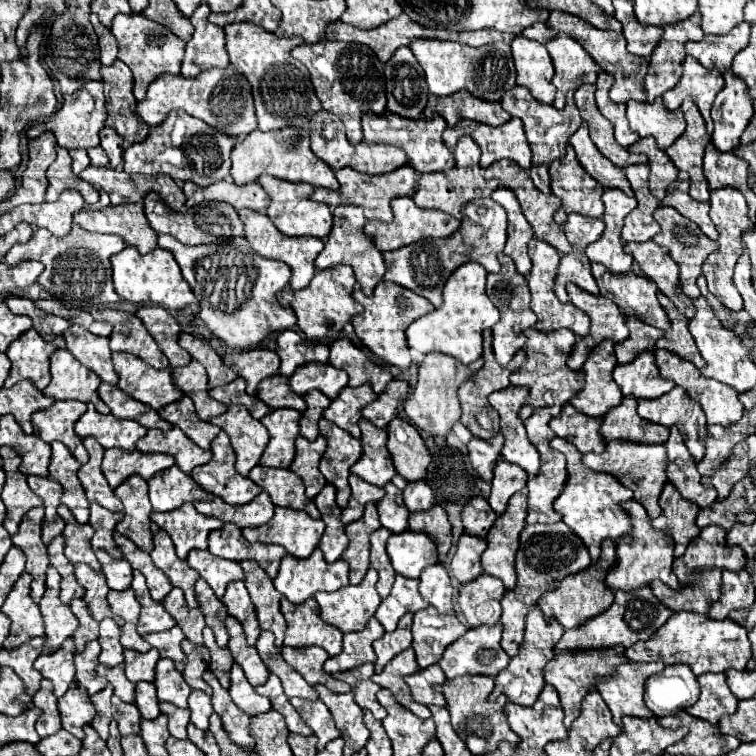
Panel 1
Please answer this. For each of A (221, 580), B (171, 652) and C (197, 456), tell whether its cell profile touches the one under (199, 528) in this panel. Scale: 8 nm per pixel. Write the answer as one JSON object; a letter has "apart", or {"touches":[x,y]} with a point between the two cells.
{"A":{"touches":[194,549]},"B":"apart","C":"apart"}

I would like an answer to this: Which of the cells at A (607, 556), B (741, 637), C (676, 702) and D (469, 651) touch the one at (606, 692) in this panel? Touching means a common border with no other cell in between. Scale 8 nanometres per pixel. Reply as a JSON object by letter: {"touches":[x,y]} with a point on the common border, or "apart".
{"A":"apart","B":{"touches":[647,661]},"C":{"touches":[644,691]},"D":"apart"}

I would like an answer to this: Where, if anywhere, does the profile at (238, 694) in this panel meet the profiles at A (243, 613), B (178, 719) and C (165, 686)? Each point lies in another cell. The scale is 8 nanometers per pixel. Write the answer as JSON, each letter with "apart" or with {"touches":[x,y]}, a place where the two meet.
{"A":"apart","B":"apart","C":"apart"}

